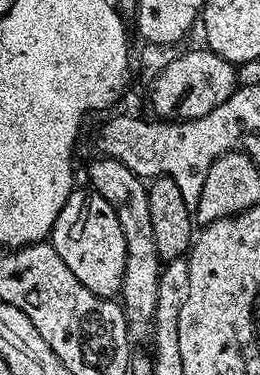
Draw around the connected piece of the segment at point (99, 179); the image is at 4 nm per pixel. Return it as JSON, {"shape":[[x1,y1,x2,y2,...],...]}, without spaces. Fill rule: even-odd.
{"shape":[[97,157,89,167,89,183,92,190,97,191,115,209,115,217,119,217,119,226,123,228,123,241,127,241,127,265,123,275,123,285,119,292,119,302,125,309,125,320,130,340,134,344,146,342,153,333,155,305,159,297,159,277,163,260,155,249,155,233,151,233,151,209,147,205,146,180,140,179,123,161,115,161,108,157]]}

